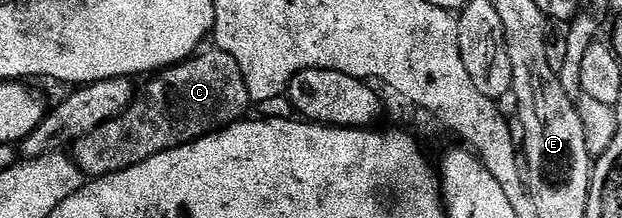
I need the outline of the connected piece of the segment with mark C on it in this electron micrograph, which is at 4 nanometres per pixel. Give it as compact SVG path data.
M217 48L201 54L151 77L120 117L96 128L72 147L72 160L83 175L97 180L139 166L152 156L187 146L247 117L246 109L251 109L252 103L236 60Z

